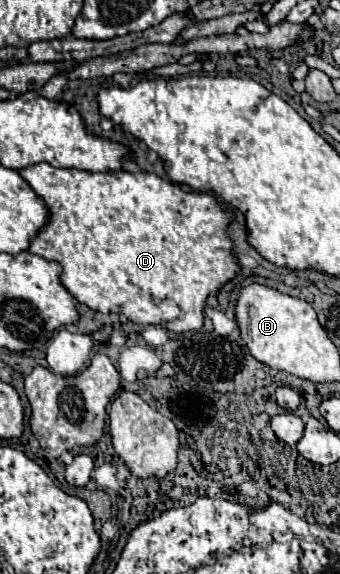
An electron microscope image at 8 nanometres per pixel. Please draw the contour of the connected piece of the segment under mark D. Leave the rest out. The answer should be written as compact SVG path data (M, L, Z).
M36 163L18 173L48 209L48 219L32 239L28 251L58 261L62 265L60 283L74 299L94 311L122 313L132 323L162 325L174 333L200 329L206 297L216 293L238 271L232 241L226 237L230 215L208 193L186 193L176 183L148 171L128 173L118 169L92 173Z

